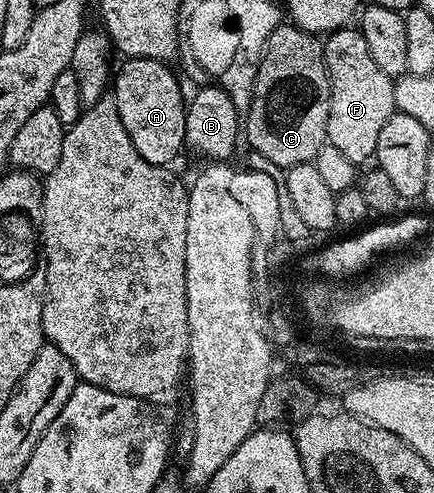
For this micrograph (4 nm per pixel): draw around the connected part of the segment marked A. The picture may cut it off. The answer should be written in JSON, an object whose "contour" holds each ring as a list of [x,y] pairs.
{"contour":[[[130,58],[122,61],[123,69],[116,71],[113,76],[113,95],[115,98],[115,105],[117,106],[117,114],[121,114],[121,122],[125,126],[125,130],[129,134],[129,138],[133,142],[133,146],[137,146],[137,154],[141,154],[141,158],[145,158],[145,162],[153,162],[154,164],[161,164],[164,166],[170,165],[171,159],[178,154],[179,151],[184,151],[187,135],[185,134],[185,118],[187,117],[187,104],[185,103],[185,96],[183,100],[183,92],[179,89],[179,80],[170,72],[168,65],[162,60],[132,60]]]}

